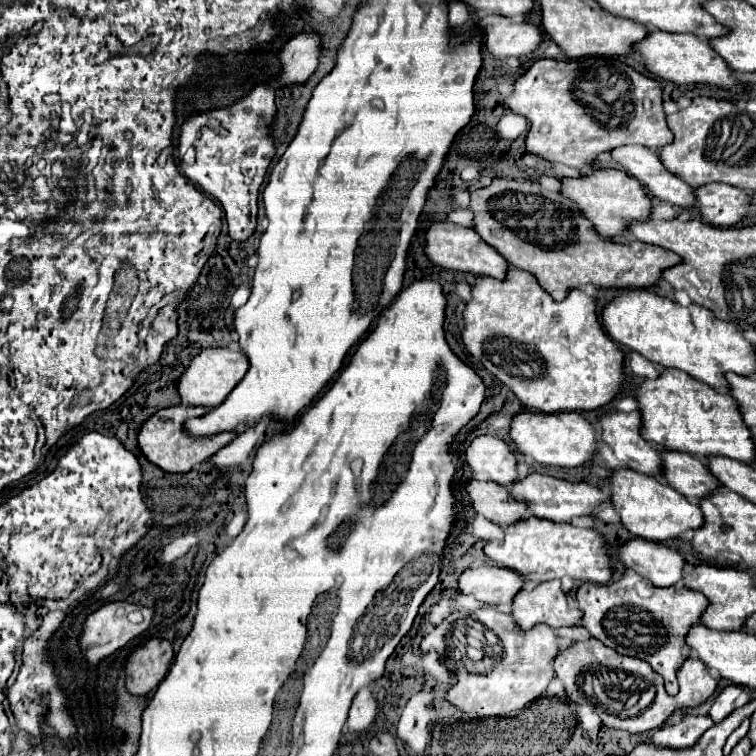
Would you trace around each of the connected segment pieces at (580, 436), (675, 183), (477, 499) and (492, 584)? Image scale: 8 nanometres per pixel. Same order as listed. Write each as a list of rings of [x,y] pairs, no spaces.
[[[520,413],[514,417],[510,427],[510,437],[514,439],[516,447],[524,457],[532,457],[540,465],[552,465],[552,467],[582,467],[584,463],[590,463],[594,453],[598,451],[598,435],[590,421],[586,421],[580,413]]]
[[[626,145],[614,149],[610,155],[626,169],[628,175],[636,177],[652,197],[674,207],[696,207],[694,189],[684,179],[670,173],[656,151],[638,145]]]
[[[472,479],[466,485],[466,491],[474,503],[476,513],[484,515],[486,519],[490,519],[502,527],[514,525],[514,523],[530,517],[526,503],[514,499],[510,495],[510,491],[502,485]]]
[[[494,565],[468,569],[460,577],[460,591],[464,595],[492,605],[510,605],[522,587],[524,579],[516,571]]]

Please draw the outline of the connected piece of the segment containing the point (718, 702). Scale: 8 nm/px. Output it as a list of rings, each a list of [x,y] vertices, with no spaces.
[[[730,685],[726,687],[712,703],[710,707],[710,719],[714,723],[720,723],[726,715],[730,715],[734,709],[746,705],[750,701],[750,693],[738,685]]]

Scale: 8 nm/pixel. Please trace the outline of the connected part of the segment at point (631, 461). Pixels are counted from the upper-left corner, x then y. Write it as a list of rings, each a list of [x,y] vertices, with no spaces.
[[[606,413],[600,415],[602,441],[614,451],[616,459],[624,461],[632,471],[644,475],[662,475],[662,455],[648,443],[640,429],[640,413]]]

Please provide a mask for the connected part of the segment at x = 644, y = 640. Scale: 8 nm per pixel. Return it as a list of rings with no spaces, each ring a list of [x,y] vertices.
[[[628,571],[620,581],[606,585],[584,583],[578,589],[578,603],[584,613],[582,625],[594,639],[620,655],[648,661],[650,667],[666,679],[666,691],[670,695],[678,693],[676,671],[692,655],[692,649],[686,643],[688,629],[700,623],[702,613],[710,605],[702,593],[692,591],[686,585],[656,587],[648,579]]]

